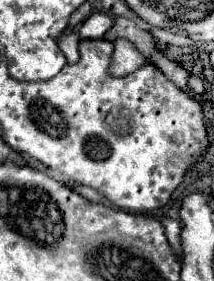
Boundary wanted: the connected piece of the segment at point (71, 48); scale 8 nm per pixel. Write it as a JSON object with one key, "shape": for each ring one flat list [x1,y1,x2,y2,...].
{"shape":[[75,33,65,35,65,37,61,37,61,39,59,39,59,49,63,51,63,55,65,55,65,59,67,59,67,63,69,63,69,65,77,63,77,59,79,59,77,43,79,43,79,35,75,35]]}

